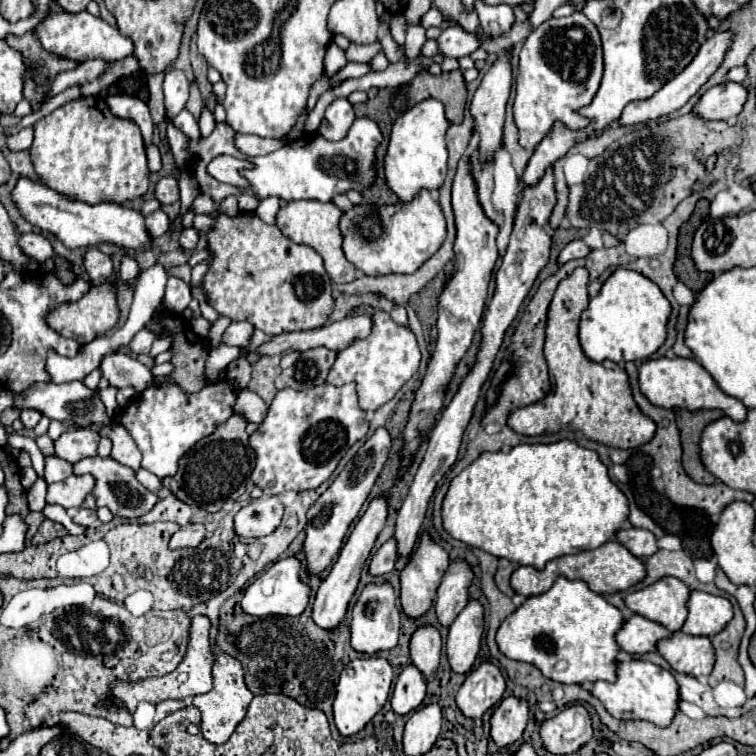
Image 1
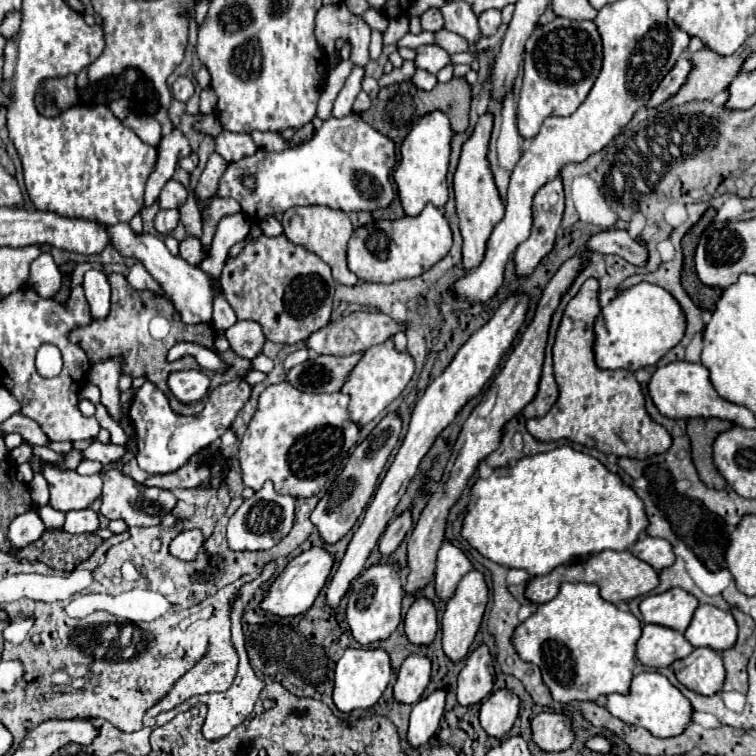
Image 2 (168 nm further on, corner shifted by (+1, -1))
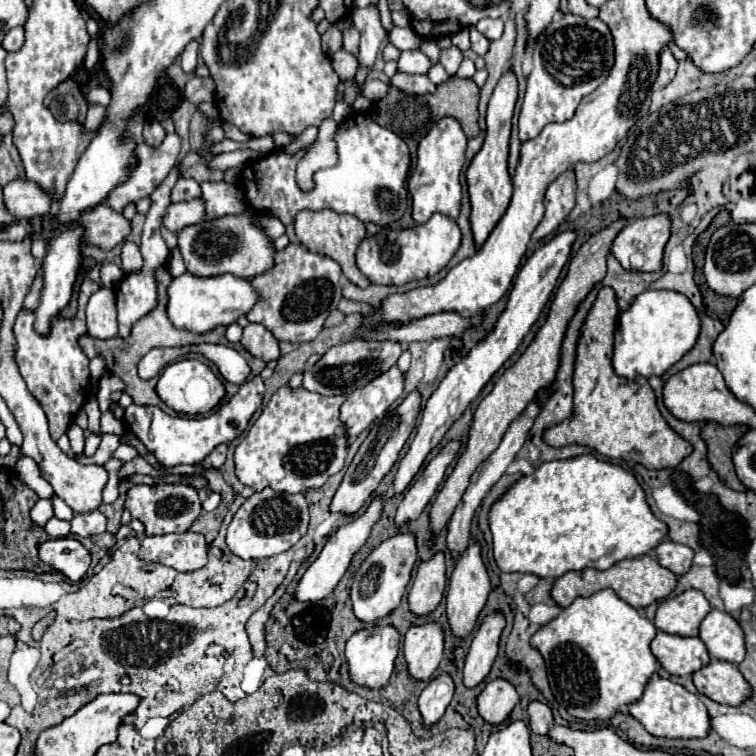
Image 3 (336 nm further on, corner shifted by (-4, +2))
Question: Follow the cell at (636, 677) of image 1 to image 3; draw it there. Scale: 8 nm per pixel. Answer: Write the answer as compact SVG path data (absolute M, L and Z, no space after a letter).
M653 676L649 680L643 696L629 704L629 714L637 718L649 734L661 738L705 738L709 732L709 714L705 704L681 684L661 676Z

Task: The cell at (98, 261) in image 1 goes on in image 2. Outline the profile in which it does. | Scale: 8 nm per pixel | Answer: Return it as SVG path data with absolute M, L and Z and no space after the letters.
M90 269L84 275L84 295L90 305L92 319L106 319L110 313L110 285L106 279L106 273L98 269Z

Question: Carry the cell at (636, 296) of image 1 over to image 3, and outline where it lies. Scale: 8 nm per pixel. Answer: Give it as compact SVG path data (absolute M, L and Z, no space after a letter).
M645 290L619 312L613 344L613 370L617 376L629 380L635 376L661 376L693 348L699 330L699 316L687 296L673 290Z

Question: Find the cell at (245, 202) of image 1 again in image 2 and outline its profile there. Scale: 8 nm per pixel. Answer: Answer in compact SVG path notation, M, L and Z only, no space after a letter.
M208 197L202 201L202 243L208 249L210 247L210 239L216 233L218 221L226 215L234 215L240 213L240 203L236 199L224 199L224 197Z

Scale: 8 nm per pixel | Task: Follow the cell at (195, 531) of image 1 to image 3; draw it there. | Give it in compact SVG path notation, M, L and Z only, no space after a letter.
M183 532L147 536L141 540L141 558L161 562L179 572L199 570L207 562L207 542L203 534Z

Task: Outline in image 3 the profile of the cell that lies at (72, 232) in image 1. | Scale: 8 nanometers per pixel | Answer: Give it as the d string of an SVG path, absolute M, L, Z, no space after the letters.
M185 272L171 280L167 288L167 296L169 296L169 304L167 304L169 320L177 328L185 328L195 334L203 334L215 326L233 324L239 316L245 316L257 302L257 294L251 288L251 284L243 278L235 278L233 274L203 278L203 276L193 276L191 272Z

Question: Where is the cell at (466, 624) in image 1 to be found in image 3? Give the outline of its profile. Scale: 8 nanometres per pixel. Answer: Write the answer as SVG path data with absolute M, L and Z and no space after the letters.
M469 544L467 552L455 564L453 576L449 580L449 590L447 590L447 618L449 618L449 626L451 626L453 636L463 640L473 632L477 618L487 602L489 592L491 592L491 580L489 580L485 564L481 560L481 550L477 544Z

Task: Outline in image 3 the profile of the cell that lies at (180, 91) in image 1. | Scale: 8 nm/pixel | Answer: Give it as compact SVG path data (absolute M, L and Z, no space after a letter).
M193 76L185 86L185 98L193 104L201 102L213 102L215 100L215 84L211 78L199 78Z

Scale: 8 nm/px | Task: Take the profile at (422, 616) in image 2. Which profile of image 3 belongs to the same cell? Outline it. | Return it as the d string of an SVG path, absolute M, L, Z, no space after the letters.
M435 554L429 562L421 562L415 582L409 590L409 610L415 616L429 616L441 602L445 590L445 556Z

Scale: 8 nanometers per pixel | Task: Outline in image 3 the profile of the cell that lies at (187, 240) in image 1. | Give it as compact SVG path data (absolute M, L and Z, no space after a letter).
M245 210L241 216L223 216L183 228L179 232L179 250L185 260L185 268L197 276L229 272L241 278L253 278L267 272L273 266L275 246L261 228L251 224L251 216L255 216L255 212Z

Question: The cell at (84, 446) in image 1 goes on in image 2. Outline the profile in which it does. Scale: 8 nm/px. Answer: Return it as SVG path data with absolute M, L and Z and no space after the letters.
M94 439L94 443L88 449L84 449L82 453L84 453L84 459L100 461L102 465L108 465L112 461L118 461L126 453L126 447L122 447L122 445L104 445L98 439Z

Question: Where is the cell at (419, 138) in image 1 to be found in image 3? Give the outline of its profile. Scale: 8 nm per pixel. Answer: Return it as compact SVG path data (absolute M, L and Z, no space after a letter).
M449 116L433 124L427 130L427 134L421 138L417 146L417 162L407 180L411 206L413 206L413 220L417 224L427 222L435 212L441 212L451 218L459 216L459 204L461 204L459 174L465 164L465 146L467 146L467 138L459 122Z

